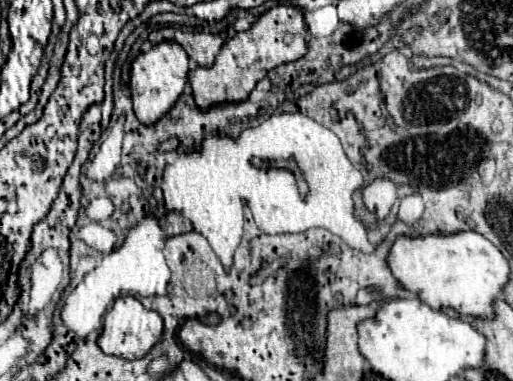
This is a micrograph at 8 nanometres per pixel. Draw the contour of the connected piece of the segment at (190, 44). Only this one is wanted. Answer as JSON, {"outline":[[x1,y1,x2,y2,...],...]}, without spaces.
{"outline":[[164,27,152,33,152,41,162,41,162,39,172,39,184,47,188,57,196,61,202,67,210,67,224,43,220,33,194,33,194,31,182,31,174,27]]}

